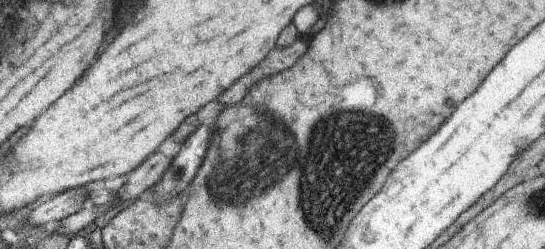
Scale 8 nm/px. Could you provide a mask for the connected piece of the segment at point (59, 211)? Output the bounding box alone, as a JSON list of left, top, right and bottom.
[27,188,86,227]

